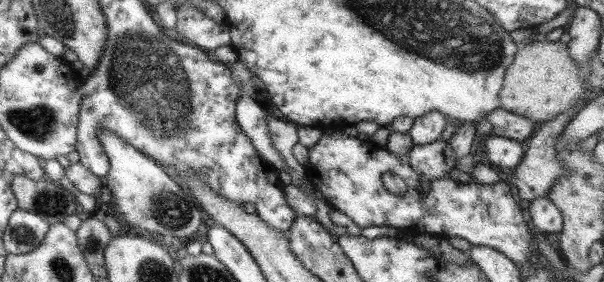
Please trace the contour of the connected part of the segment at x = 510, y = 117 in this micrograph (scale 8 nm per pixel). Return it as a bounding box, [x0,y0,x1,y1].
[488,107,540,144]

